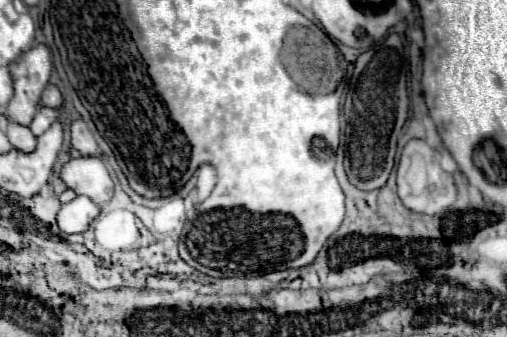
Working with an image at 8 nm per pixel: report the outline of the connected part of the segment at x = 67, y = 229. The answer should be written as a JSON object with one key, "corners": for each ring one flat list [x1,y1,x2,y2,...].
{"corners":[[75,197,63,203,57,211,57,225,63,233,81,233,99,215,99,207,89,201,89,197]]}

